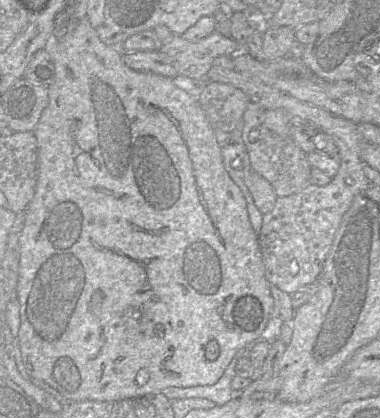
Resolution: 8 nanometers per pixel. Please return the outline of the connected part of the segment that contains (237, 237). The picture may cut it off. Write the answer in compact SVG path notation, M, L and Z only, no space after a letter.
M86 17L80 20L72 31L53 41L48 47L48 51L55 63L55 76L53 82L47 88L49 96L48 104L33 130L37 140L37 182L33 198L25 208L24 227L19 238L19 279L16 299L19 303L20 327L16 340L21 360L28 376L37 385L41 387L46 385L54 389L63 402L112 402L161 393L169 387L188 388L216 383L239 350L251 342L263 341L259 340L259 337L272 317L273 297L271 295L270 284L265 278L265 267L258 243L258 235L250 224L243 194L225 169L220 148L215 137L215 129L208 121L198 101L197 94L189 93L177 87L174 79L171 77L165 77L151 72L136 71L129 68L123 61L123 51L120 47L109 46L103 43L99 39L96 29L91 26Z

